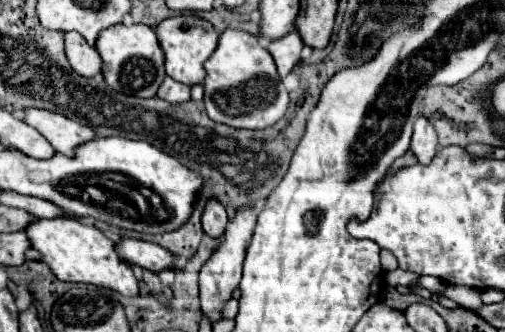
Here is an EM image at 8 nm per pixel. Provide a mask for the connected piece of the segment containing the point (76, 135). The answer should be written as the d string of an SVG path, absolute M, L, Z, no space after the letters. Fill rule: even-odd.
M28 107L24 111L24 121L38 129L52 143L52 147L64 155L72 155L72 149L76 145L96 137L90 127L72 121L62 113L52 113L38 107Z

